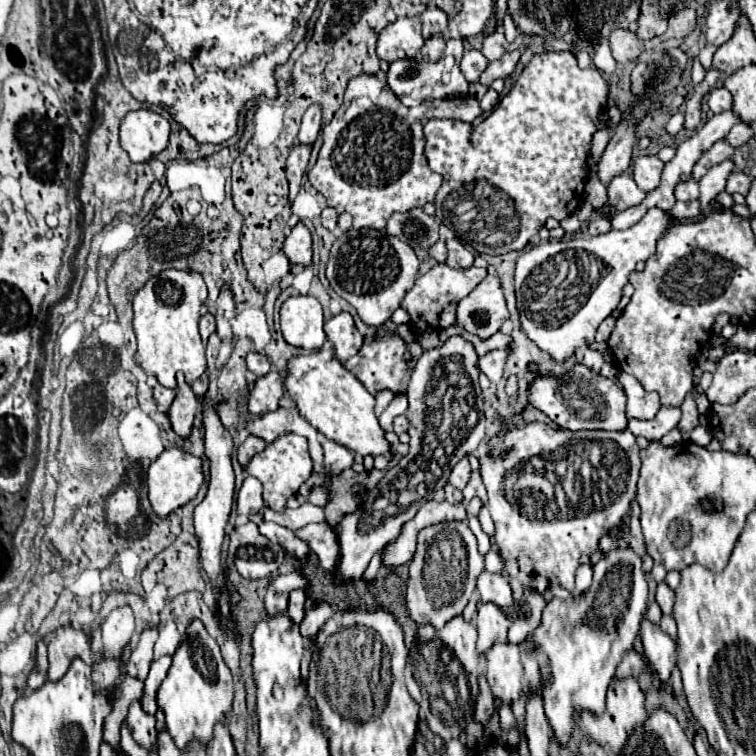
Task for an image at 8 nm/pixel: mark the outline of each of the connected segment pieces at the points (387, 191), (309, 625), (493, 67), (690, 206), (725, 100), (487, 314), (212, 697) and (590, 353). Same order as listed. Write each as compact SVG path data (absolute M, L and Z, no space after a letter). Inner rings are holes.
M361 74L349 82L343 106L335 112L329 126L325 126L319 158L315 166L309 170L307 178L311 186L317 188L327 198L327 204L331 208L335 208L339 214L349 212L353 216L353 228L385 230L391 214L423 208L427 202L433 202L443 182L443 178L427 166L427 158L423 154L423 148L425 148L423 126L431 118L455 118L461 122L473 122L481 114L483 110L473 96L427 100L417 108L405 108L395 98L395 94L383 84L383 76L379 78L379 76Z
M315 602L315 606L305 614L303 622L301 622L301 634L305 638L313 638L319 628L335 614L335 606L331 606L329 602Z
M519 52L503 54L503 58L493 60L493 62L487 66L487 70L481 74L479 82L481 82L483 86L491 86L493 80L497 80L497 78L507 78L507 76L515 70L515 64L517 64L517 62L519 62Z
M691 200L691 202L677 202L671 210L669 210L669 214L671 216L675 216L677 220L689 220L689 218L695 218L695 216L699 216L699 200Z
M717 86L715 90L709 92L707 104L709 104L709 108L711 108L715 114L719 114L719 112L723 112L723 110L729 110L729 108L733 106L731 92L729 92L725 86Z
M489 274L481 280L457 306L457 320L469 334L477 334L483 340L493 336L501 324L509 318L501 280Z
M195 618L187 626L187 634L173 654L167 678L157 690L157 706L165 712L167 730L173 736L175 744L183 748L193 738L207 744L213 736L213 726L225 720L225 714L231 710L231 700L233 700L231 672L221 658L215 638L211 638L203 622Z
M585 348L585 352L583 352L583 362L585 362L591 370L595 370L595 372L599 372L601 366L603 366L601 354L595 352L595 350L589 350L589 348Z

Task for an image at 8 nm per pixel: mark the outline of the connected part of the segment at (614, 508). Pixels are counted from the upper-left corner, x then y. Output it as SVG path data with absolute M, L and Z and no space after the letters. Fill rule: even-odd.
M525 422L517 428L507 430L501 436L499 446L489 452L483 454L479 458L479 472L483 478L483 484L487 488L487 506L491 512L491 518L495 522L495 544L499 546L499 556L501 556L501 564L503 564L503 578L507 578L507 582L511 584L511 590L515 594L515 602L523 602L523 592L527 588L543 592L547 586L561 586L569 592L573 592L575 588L575 570L579 566L579 558L583 554L593 554L599 548L599 538L603 534L607 534L609 530L617 528L623 520L623 516L629 512L629 504L635 498L635 490L637 490L637 476L639 476L639 468L641 468L641 460L639 460L639 446L635 442L635 436L629 430L623 432L605 432L605 430L561 430L561 428L553 428L541 422Z

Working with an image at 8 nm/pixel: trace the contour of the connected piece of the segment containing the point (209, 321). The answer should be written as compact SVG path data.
M205 314L205 316L201 316L201 320L199 320L199 328L201 328L201 338L207 342L207 338L215 332L215 316L213 314Z

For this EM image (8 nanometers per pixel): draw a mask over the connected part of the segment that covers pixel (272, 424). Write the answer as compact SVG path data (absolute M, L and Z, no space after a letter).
M279 408L271 414L263 414L255 420L241 424L239 430L245 430L251 436L263 438L265 442L273 442L275 438L289 434L289 432L303 434L309 440L309 450L311 450L311 456L315 460L315 470L313 471L317 474L324 474L323 464L321 464L323 462L323 448L317 440L317 430L303 416L299 416L295 410Z

